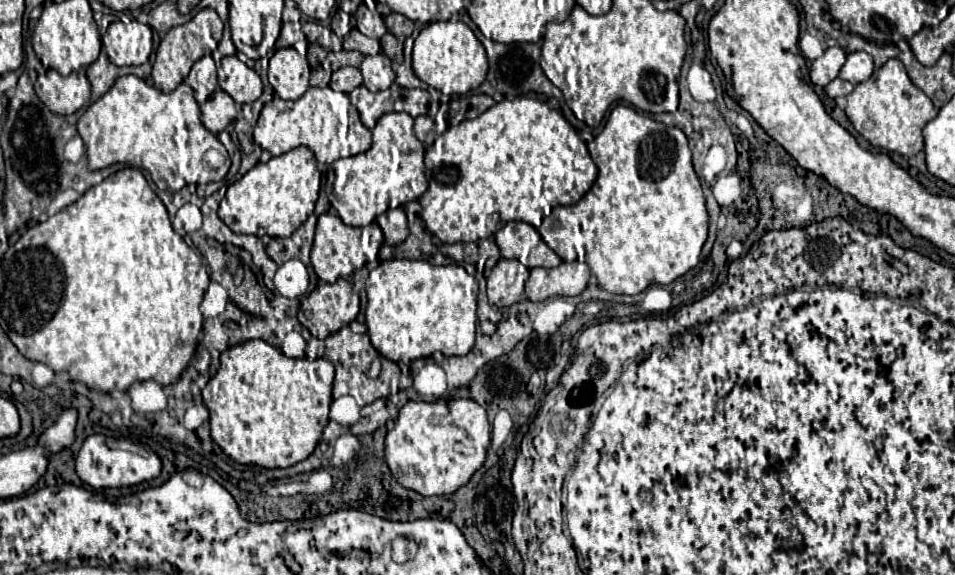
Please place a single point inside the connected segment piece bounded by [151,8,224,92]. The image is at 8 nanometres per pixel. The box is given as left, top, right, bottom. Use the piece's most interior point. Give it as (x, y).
(181, 47)

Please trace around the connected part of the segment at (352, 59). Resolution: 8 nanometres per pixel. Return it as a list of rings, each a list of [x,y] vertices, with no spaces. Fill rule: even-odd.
[[[330,52],[330,62],[332,62],[332,70],[338,70],[342,66],[358,66],[364,60],[364,56],[360,52]]]

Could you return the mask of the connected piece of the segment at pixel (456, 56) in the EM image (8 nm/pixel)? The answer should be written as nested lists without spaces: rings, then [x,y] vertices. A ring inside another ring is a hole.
[[[432,22],[422,28],[414,40],[412,68],[424,84],[440,90],[442,94],[466,94],[486,80],[488,58],[484,46],[464,22]]]

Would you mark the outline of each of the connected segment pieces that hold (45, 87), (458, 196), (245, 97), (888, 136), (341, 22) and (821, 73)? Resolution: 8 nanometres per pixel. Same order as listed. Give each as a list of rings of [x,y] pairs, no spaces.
[[[48,70],[38,76],[34,89],[54,114],[74,114],[90,102],[90,82],[84,72],[62,76],[56,70]]]
[[[533,94],[502,100],[474,120],[464,120],[446,130],[432,146],[426,148],[424,164],[430,186],[420,198],[422,220],[434,236],[448,244],[492,238],[510,220],[528,222],[538,228],[552,208],[576,204],[590,190],[598,174],[586,142],[576,134],[560,111],[550,108]]]
[[[236,56],[222,58],[218,68],[218,84],[238,104],[252,104],[262,94],[260,76]]]
[[[896,58],[888,60],[880,70],[876,70],[872,78],[860,82],[848,96],[846,104],[846,116],[858,134],[862,134],[876,148],[908,158],[916,156],[924,148],[922,128],[936,118],[936,114],[938,112],[934,110],[932,100],[910,82],[904,64]]]
[[[339,10],[331,19],[330,28],[340,38],[343,38],[350,30],[350,15]]]
[[[840,46],[824,50],[824,54],[818,60],[814,60],[810,66],[812,84],[818,84],[818,86],[830,84],[838,76],[844,62],[846,62],[846,52]]]

